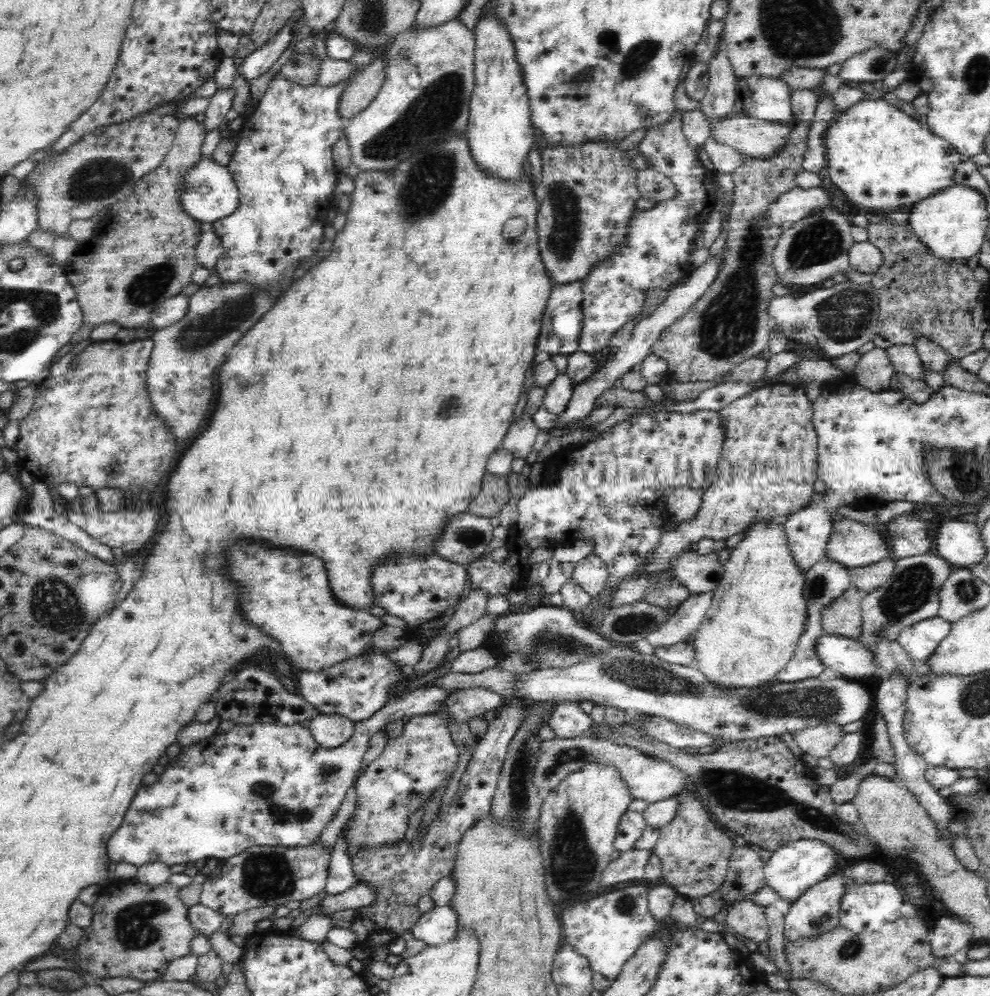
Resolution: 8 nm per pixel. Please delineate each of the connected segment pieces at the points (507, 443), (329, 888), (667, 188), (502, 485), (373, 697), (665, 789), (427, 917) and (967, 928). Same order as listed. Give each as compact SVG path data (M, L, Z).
M524 415L511 423L501 443L513 454L513 458L524 459L530 454L538 431L539 428L534 425L531 415Z
M344 835L339 836L339 841L329 855L327 883L324 891L327 894L342 894L356 882L352 861L346 851Z
M654 169L640 170L634 183L641 199L650 201L650 205L665 205L666 201L676 195L676 188L670 179Z
M486 473L481 491L470 503L468 512L489 519L498 517L510 498L507 478Z
M378 651L366 653L365 655L361 655L358 658L344 659L342 662L333 663L332 666L325 667L325 669L321 671L306 670L306 672L300 672L300 674L298 674L298 686L300 687L300 694L304 698L304 701L308 703L308 705L318 711L318 714L336 714L344 716L354 724L358 722L363 722L365 719L371 718L374 714L376 714L376 712L379 712L391 698L391 690L395 689L395 686L400 683L400 680L402 680L402 676L398 674L398 666L394 664L394 661L390 662L390 660L388 660L387 655L378 656Z
M591 731L570 740L556 737L554 740L544 741L542 748L540 748L540 754L538 754L538 764L533 778L534 784L541 793L544 794L556 788L558 783L562 782L569 774L580 770L581 767L590 762L611 764L618 769L632 798L641 798L648 804L670 798L672 794L689 787L687 776L669 762L644 754L636 748L620 745L618 741L614 742L598 737L595 732Z
M450 905L434 907L421 915L410 931L414 939L426 943L428 947L443 945L458 936L456 913Z
M953 913L941 914L930 930L930 946L935 960L953 957L959 950L969 948L974 940L973 925Z

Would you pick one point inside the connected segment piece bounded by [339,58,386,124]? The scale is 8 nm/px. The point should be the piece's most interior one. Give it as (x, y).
(361, 90)

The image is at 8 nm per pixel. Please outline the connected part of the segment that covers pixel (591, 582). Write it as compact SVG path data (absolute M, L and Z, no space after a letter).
M592 553L576 563L570 579L582 587L585 593L594 597L602 590L606 577L606 563L604 563L603 559Z

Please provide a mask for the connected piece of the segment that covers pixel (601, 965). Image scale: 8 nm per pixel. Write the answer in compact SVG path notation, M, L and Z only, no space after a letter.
M628 886L618 892L594 896L594 900L574 904L562 912L562 928L568 945L588 959L594 973L615 980L638 947L652 937L656 918L649 909L649 889L645 886Z

